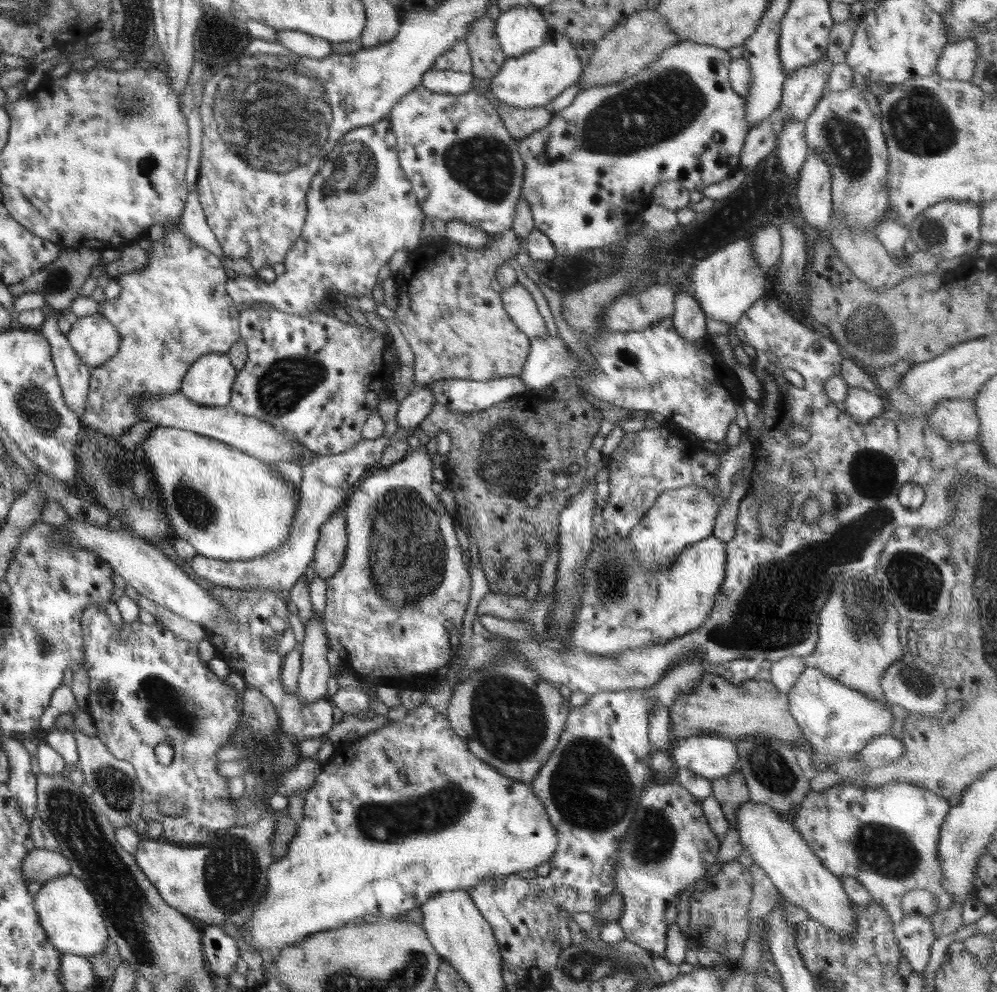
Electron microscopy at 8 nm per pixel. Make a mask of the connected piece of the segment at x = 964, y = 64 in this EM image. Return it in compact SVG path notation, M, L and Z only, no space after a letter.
M975 39L951 40L938 59L936 72L945 79L970 81L978 58Z

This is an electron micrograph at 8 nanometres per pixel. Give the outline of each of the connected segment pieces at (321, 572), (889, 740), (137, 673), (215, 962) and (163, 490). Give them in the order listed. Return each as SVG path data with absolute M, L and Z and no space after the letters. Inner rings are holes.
M341 511L320 527L314 560L310 566L310 578L330 579L344 562L347 542L346 520Z
M893 735L872 738L856 755L862 763L878 768L886 766L904 754L904 742Z
M104 605L88 606L86 612L83 614L83 619L87 645L87 665L85 666L85 671L89 676L90 689L87 710L94 721L94 725L96 725L96 736L106 745L106 748L110 750L113 757L115 759L118 758L120 760L130 761L136 770L135 774L142 790L141 797L144 803L140 817L145 819L148 823L158 822L158 824L163 825L164 835L160 837L160 839L168 843L212 843L227 829L235 827L238 817L237 812L231 808L233 800L228 789L228 781L230 778L222 776L218 769L216 769L218 768L218 764L220 764L220 761L218 761L216 757L216 752L218 752L222 746L233 743L232 740L234 740L236 732L244 726L244 724L242 724L242 713L238 707L238 692L234 691L232 687L224 683L220 678L216 677L208 667L208 663L200 659L198 655L198 642L188 641L178 637L176 633L170 631L170 629L166 628L164 623L158 620L152 625L146 625L138 618L134 620L134 622L122 622L122 626L118 628L118 626L115 626L110 620L110 615L107 613L107 610L104 609ZM160 743L169 744L174 749L173 760L169 765L158 763L154 756L154 750ZM164 797L166 797L167 800L182 802L187 807L187 812L182 817L177 818L160 815L157 810L157 804L159 804L159 800L163 800Z
M210 925L202 931L203 956L211 976L228 975L234 972L239 958L236 940L218 925Z
M156 426L149 439L141 443L141 450L148 463L149 479L158 490L156 498L162 499L160 512L168 517L170 527L179 538L189 542L198 555L214 560L252 560L276 550L290 536L300 493L270 463L224 442L172 427Z

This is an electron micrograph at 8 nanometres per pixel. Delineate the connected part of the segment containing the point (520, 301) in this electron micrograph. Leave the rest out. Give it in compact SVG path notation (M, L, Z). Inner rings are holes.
M518 281L501 295L503 308L516 327L530 339L547 336L545 321L537 310L534 298Z

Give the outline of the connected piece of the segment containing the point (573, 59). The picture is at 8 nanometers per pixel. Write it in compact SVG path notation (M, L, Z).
M560 33L551 34L550 38L542 46L532 49L522 56L507 58L502 68L498 70L498 74L492 77L490 83L491 92L501 102L513 107L543 107L545 104L551 103L565 88L576 84L580 74L582 74L583 65L575 47L570 37Z

